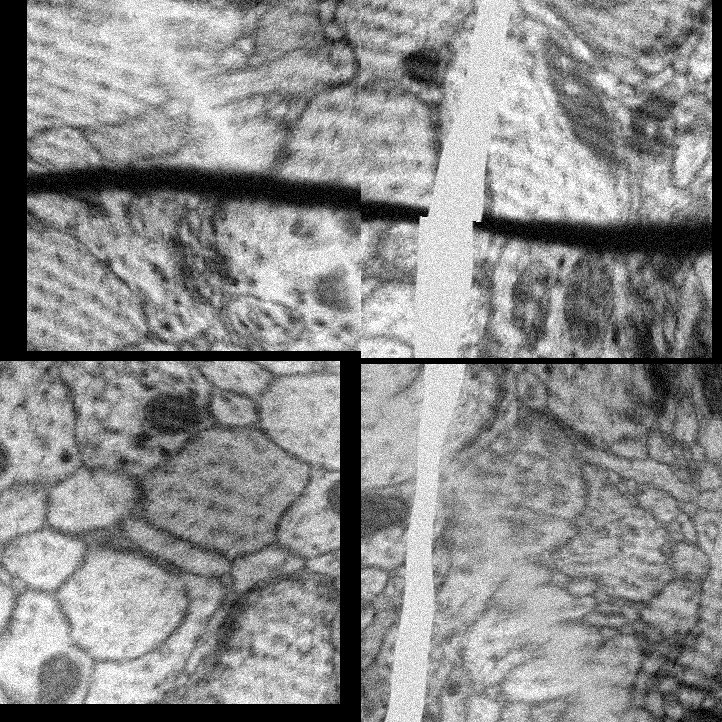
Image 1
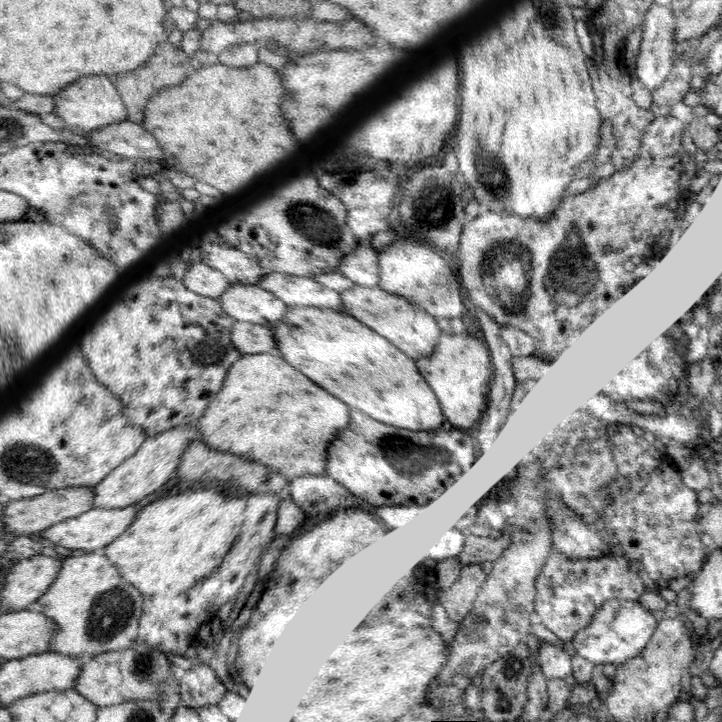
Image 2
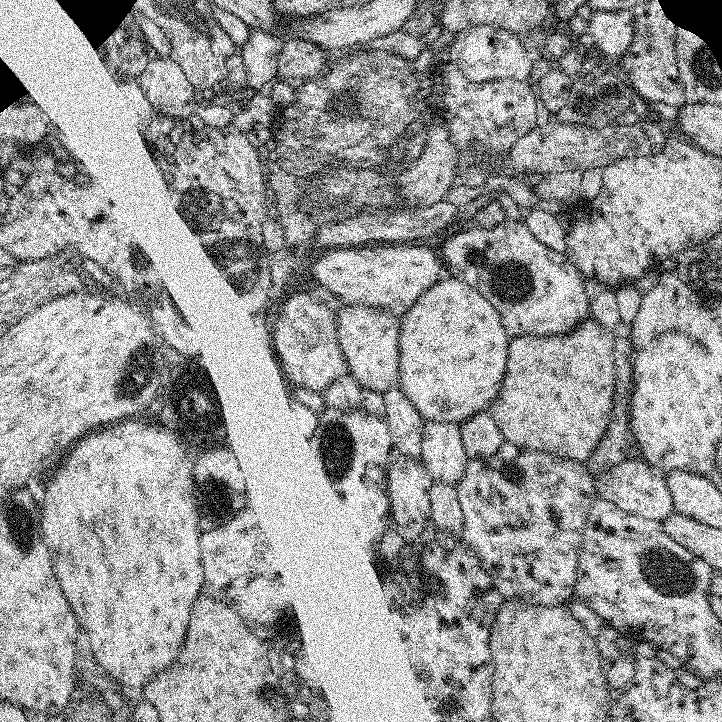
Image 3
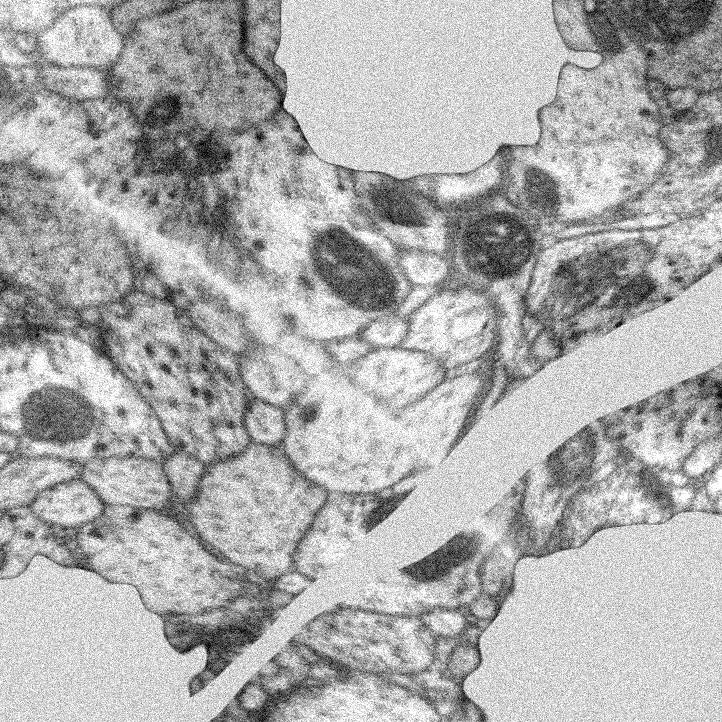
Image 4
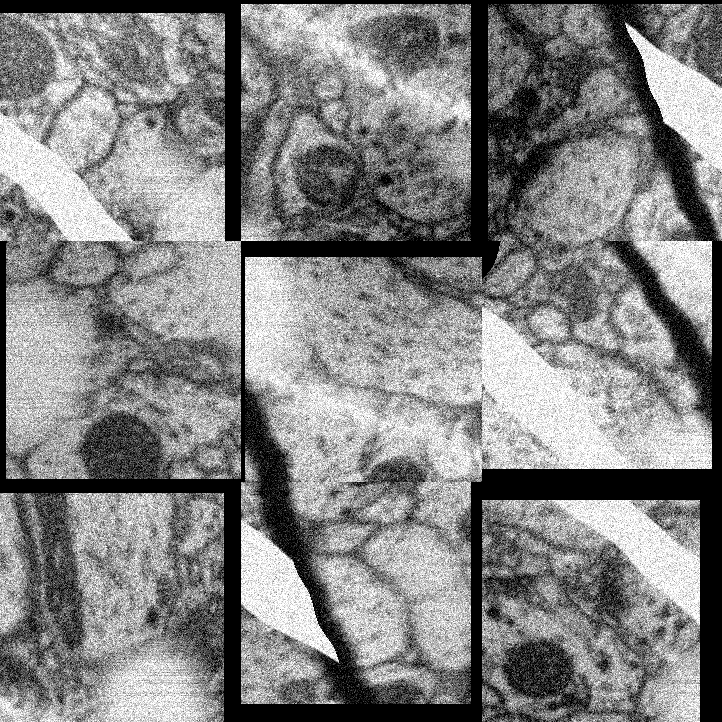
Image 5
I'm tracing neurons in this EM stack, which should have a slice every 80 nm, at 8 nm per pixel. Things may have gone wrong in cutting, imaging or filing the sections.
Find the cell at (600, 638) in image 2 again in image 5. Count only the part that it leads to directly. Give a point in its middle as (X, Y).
(88, 132)

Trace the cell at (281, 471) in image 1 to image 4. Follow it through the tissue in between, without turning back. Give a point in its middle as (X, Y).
(257, 509)

